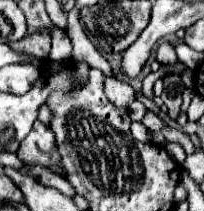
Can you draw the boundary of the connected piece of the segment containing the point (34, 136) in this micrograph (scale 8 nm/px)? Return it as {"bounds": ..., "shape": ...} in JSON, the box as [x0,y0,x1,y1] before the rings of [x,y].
{"bounds":[17,122,63,176],"shape":[[[37,122],[35,128],[27,134],[27,138],[21,142],[17,150],[17,156],[25,166],[41,166],[49,172],[63,176],[63,168],[59,166],[61,156],[57,152],[55,134],[43,122]]]}

